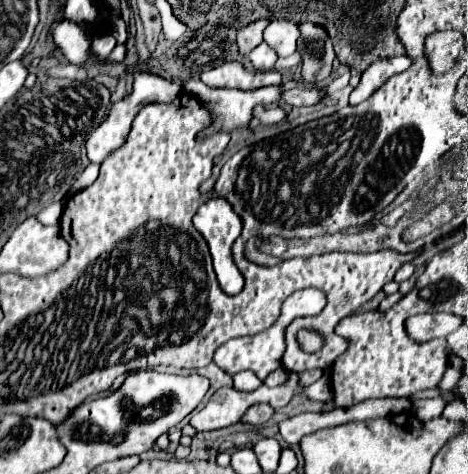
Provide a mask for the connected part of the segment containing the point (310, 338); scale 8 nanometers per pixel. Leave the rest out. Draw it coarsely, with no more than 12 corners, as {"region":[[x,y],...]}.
{"region":[[309,330],[299,332],[303,350],[315,352],[321,348],[321,336]]}

